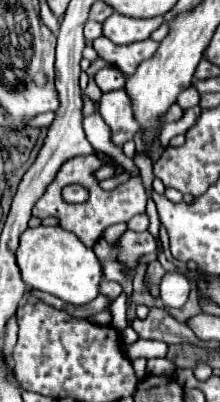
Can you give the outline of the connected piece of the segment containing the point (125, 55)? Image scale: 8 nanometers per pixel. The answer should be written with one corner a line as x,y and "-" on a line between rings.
100,36
94,40
94,50
98,52
98,56
114,66
118,66
124,74
132,74
140,62
148,60
154,56
154,52
158,50
158,42
154,40
142,40
142,42
132,42
132,44
124,44
118,46
114,42
110,42
106,36

